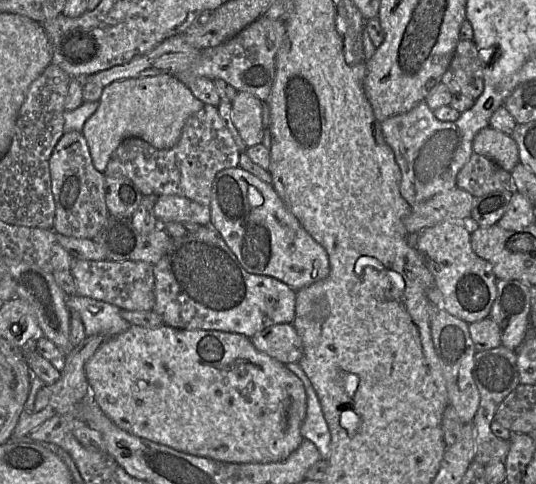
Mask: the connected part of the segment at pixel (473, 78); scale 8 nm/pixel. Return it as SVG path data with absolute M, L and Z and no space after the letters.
M460 40L441 82L452 94L463 94L475 100L484 89L485 64L473 40Z

